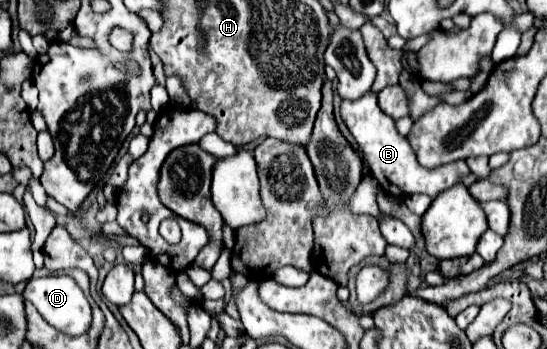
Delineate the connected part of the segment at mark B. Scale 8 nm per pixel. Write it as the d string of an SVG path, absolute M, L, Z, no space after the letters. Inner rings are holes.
M366 93L364 97L360 97L356 101L342 101L340 115L342 115L348 131L352 133L352 137L358 143L358 153L368 163L368 167L370 167L372 175L376 177L376 181L380 183L380 187L392 197L404 197L404 195L412 195L412 193L426 193L434 199L438 193L442 193L448 187L460 183L460 179L470 173L470 169L464 161L446 163L446 165L436 167L436 169L424 169L416 161L416 155L410 149L408 139L402 137L396 131L394 119L388 117L386 113L382 113L382 109L378 107L378 101L376 101L374 93Z

